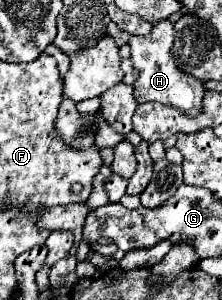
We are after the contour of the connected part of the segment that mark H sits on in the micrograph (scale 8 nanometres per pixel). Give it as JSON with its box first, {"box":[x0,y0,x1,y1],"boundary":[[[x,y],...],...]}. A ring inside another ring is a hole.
{"box":[131,20,205,114],"boundary":[[[159,20],[153,24],[153,34],[149,36],[131,36],[131,60],[133,66],[139,70],[139,78],[133,82],[133,96],[141,102],[163,102],[179,108],[185,114],[201,114],[203,110],[203,96],[205,88],[203,82],[197,82],[197,78],[183,74],[171,56],[175,30],[169,20]]]}

